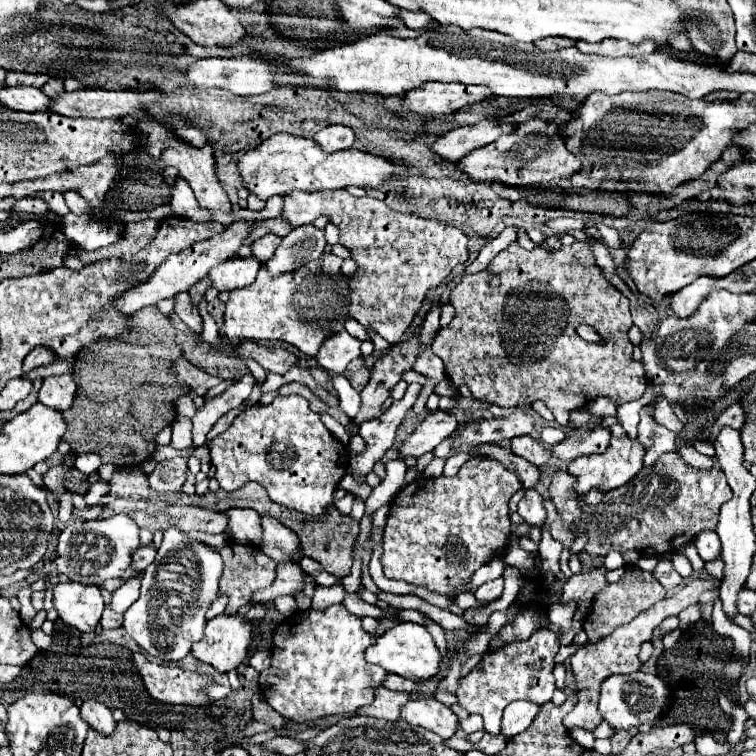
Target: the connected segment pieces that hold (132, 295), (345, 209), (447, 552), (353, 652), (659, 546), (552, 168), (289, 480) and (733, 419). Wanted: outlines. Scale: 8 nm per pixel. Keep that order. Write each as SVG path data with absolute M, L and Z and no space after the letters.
M239 220L239 222L235 222L233 226L229 226L223 234L217 234L217 236L213 236L211 240L197 242L197 244L193 244L193 248L187 248L187 250L183 250L183 252L179 252L179 254L171 254L171 256L153 272L153 276L151 276L145 284L139 284L137 288L131 288L129 292L125 292L125 294L117 300L119 310L121 310L123 314L133 314L133 312L137 312L137 310L141 310L141 308L145 308L145 306L157 304L159 300L171 298L171 296L175 296L175 294L179 294L179 292L187 292L187 290L189 290L195 282L199 282L215 264L221 264L221 262L233 258L235 252L241 248L241 240L243 240L245 236L249 236L249 232L251 232L253 226L255 226L253 222Z
M347 190L283 194L283 210L279 216L285 218L293 228L299 228L301 224L311 224L315 218L323 216L323 196L327 196L327 218L339 228L339 244L349 248L351 258L357 264L357 272L349 276L349 312L359 324L377 332L389 344L397 344L413 322L415 314L419 312L427 292L431 288L437 288L455 266L469 260L469 238L463 230L451 224L419 218L413 214L401 214L391 210L385 202L377 198L355 198Z
M473 458L465 462L461 470L451 478L439 476L409 482L391 502L391 510L387 516L383 536L385 552L381 558L385 576L393 580L405 580L415 586L423 586L435 594L443 594L449 598L453 598L459 592L473 592L469 584L473 572L489 564L499 550L509 548L511 520L507 502L519 488L519 476L493 458Z
M335 604L327 610L305 610L295 612L277 624L273 632L273 650L271 650L271 666L263 670L259 676L259 686L269 702L269 706L279 712L287 720L295 720L299 724L325 716L341 716L355 712L357 708L369 706L375 700L375 690L385 682L385 670L373 664L367 664L365 650L373 644L373 636L369 636L361 620L349 614L341 604Z
M667 452L651 468L641 468L627 484L603 496L587 524L589 540L583 552L603 558L609 550L637 550L643 556L675 554L699 532L715 530L719 508L731 496L733 492L719 468L697 470L683 462L677 452Z
M529 120L519 124L511 134L471 150L457 162L457 170L463 172L471 182L499 182L503 186L515 188L531 188L551 180L569 178L579 168L581 162L565 148L565 140L559 134L559 124L543 120Z
M295 394L277 396L267 406L247 406L245 412L235 418L229 430L213 438L207 448L211 452L211 464L215 466L215 480L223 490L235 492L247 482L257 482L269 492L269 496L281 498L277 500L281 506L311 514L313 518L321 518L327 514L329 506L335 502L333 492L349 468L347 448L329 430L325 430L325 424L321 422L319 414L309 410L307 400Z
M735 402L735 404L727 406L727 408L719 414L719 418L715 420L715 424L713 424L713 428L711 428L711 434L709 434L707 442L711 442L711 444L715 442L715 436L717 436L719 428L723 428L723 426L731 426L731 428L735 428L735 430L741 430L743 424L745 424L745 412L743 412L741 404Z

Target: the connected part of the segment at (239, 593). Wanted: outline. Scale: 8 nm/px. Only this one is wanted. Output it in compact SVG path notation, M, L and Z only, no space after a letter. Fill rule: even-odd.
M227 542L223 548L215 548L215 552L223 556L223 576L219 578L219 596L225 594L229 598L223 614L237 614L245 610L245 606L251 604L251 594L259 588L267 588L276 579L277 563L263 552L259 552L257 548L249 550L249 544Z

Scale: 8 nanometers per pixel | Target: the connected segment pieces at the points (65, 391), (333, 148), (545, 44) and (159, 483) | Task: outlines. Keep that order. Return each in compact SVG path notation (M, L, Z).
M71 374L63 376L49 376L43 380L43 386L39 390L39 402L47 408L53 408L57 412L65 412L71 408L75 398L75 380Z
M327 126L323 130L319 130L313 140L325 150L325 152L339 152L345 148L351 148L355 142L355 132L347 126Z
M541 38L535 42L535 46L539 50L563 50L567 46L575 46L575 40L567 40L567 38Z
M171 458L159 462L149 474L149 488L159 494L173 494L181 490L187 480L187 458Z

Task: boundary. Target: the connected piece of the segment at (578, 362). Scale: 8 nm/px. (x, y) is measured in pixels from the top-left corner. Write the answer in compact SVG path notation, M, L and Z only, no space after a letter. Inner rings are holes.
M513 242L513 244L509 244L509 248L505 248L503 252L499 252L493 258L493 262L487 266L487 270L483 270L479 274L473 274L473 276L461 278L461 282L455 284L455 288L451 290L449 304L455 308L455 318L453 318L453 324L449 324L445 330L439 330L437 332L437 336L433 340L433 352L443 360L445 374L451 380L451 384L455 388L461 388L465 384L471 390L471 394L473 394L475 400L491 402L491 404L505 406L505 408L511 408L511 406L519 406L521 408L521 406L529 406L529 404L541 400L553 412L557 424L567 426L569 412L571 410L577 410L577 408L583 408L585 404L589 404L599 394L613 398L617 404L625 404L625 402L631 402L631 400L639 400L643 396L643 392L645 392L645 380L643 380L641 364L631 360L633 344L629 342L627 332L633 326L633 320L631 320L631 314L629 314L629 300L601 276L601 268L595 264L595 258L593 258L591 248L589 248L587 242L575 242L571 246L563 246L557 252L547 252L547 250L539 248L539 246L535 250L531 250L531 252L527 252L517 242ZM491 276L499 276L499 286L497 288L491 288L491 284L489 284ZM579 324L589 324L591 328L595 328L603 336L605 342L603 344L589 344L589 342L581 340L577 336L577 332L575 332Z

